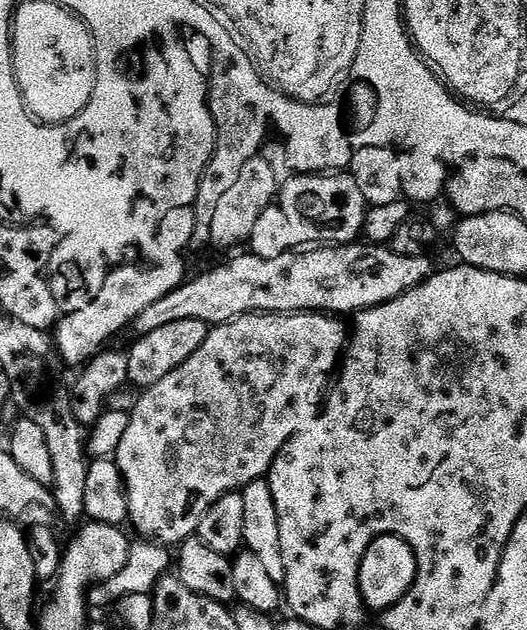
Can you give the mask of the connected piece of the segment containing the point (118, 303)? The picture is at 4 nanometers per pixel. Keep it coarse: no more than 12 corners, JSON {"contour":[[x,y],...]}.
{"contour":[[181,256],[109,270],[94,302],[63,314],[54,343],[107,344],[184,284]]}

